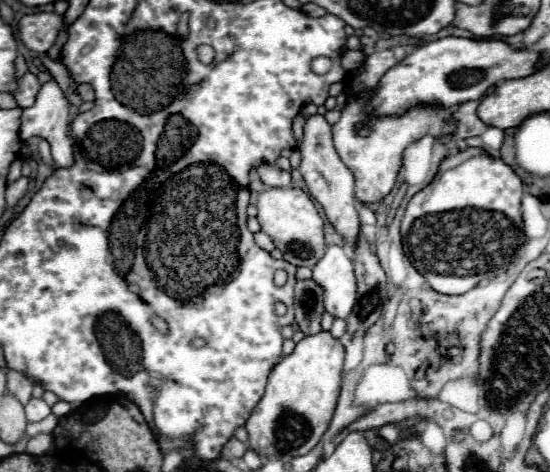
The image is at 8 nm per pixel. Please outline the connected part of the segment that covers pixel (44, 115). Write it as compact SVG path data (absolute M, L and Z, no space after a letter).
M55 79L47 81L41 85L39 93L37 93L37 101L23 109L23 125L21 125L21 141L27 141L33 135L39 135L43 139L49 141L51 145L51 153L53 153L53 161L57 167L71 167L73 165L73 141L67 135L69 129L69 101L65 97L65 93L61 91L61 87L57 85Z

